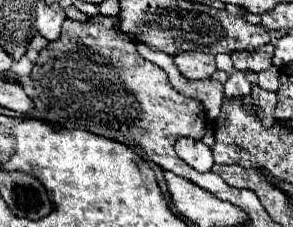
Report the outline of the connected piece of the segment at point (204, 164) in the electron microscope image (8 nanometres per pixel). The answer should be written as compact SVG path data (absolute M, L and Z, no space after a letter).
M180 137L176 141L174 149L176 149L178 157L184 159L196 171L210 171L212 165L214 165L212 149L206 147L202 141L196 141L196 139L190 139L190 137Z

